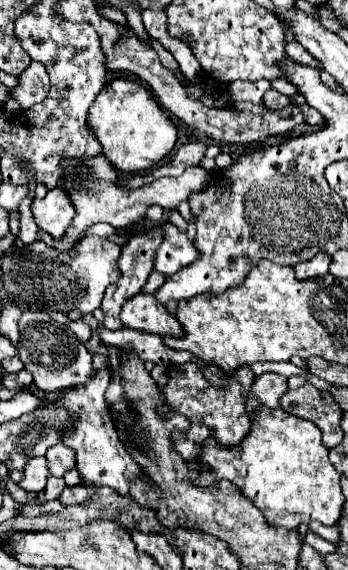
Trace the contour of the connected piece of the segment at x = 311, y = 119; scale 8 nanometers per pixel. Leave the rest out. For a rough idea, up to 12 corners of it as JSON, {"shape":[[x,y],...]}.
{"shape":[[294,104],[312,126],[324,124],[322,114],[308,104]]}

